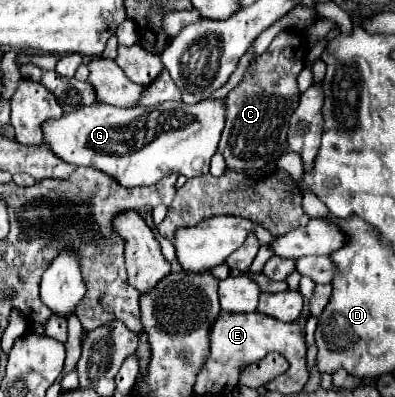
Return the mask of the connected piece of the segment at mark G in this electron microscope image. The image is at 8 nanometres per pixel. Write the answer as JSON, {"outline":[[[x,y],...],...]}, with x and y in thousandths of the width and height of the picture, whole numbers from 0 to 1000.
{"outline":[[[524,249],[494,264],[413,254],[382,270],[357,264],[286,270],[241,254],[235,264],[215,264],[180,285],[159,285],[159,295],[149,300],[114,305],[104,315],[104,330],[109,330],[109,360],[124,365],[124,375],[139,390],[149,390],[149,401],[185,416],[215,416],[266,431],[281,446],[291,446],[311,471],[357,471],[357,466],[387,466],[403,451],[423,446],[428,436],[458,436],[468,446],[499,446],[529,436],[529,401],[549,380],[549,360],[565,325],[565,295],[570,295],[565,275],[570,275],[565,249],[554,254]]]}

